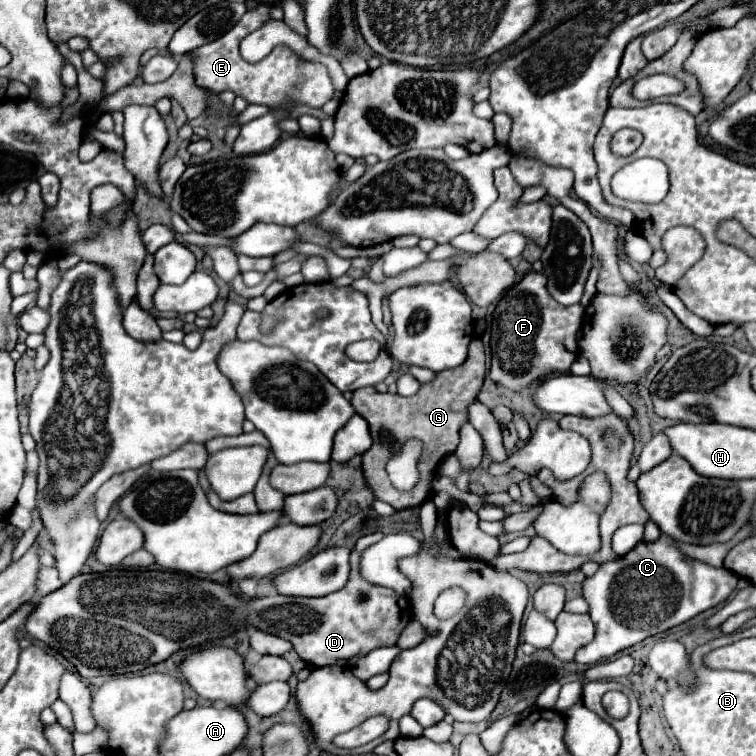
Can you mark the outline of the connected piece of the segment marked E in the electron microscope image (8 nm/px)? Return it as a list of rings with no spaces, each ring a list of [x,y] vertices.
[[[259,4],[256,8],[245,12],[245,16],[221,38],[199,46],[197,50],[191,50],[193,58],[193,74],[195,84],[201,88],[207,88],[215,94],[223,90],[231,90],[237,96],[243,96],[251,104],[265,104],[269,108],[281,106],[281,104],[307,104],[311,108],[321,108],[327,100],[333,96],[333,84],[327,74],[327,68],[317,62],[305,62],[299,60],[299,56],[285,44],[279,44],[273,48],[269,56],[263,60],[251,64],[243,60],[239,54],[239,42],[257,28],[261,27],[267,20],[270,20],[272,5]]]

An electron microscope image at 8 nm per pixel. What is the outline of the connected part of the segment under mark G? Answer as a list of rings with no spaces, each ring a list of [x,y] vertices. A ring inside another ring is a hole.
[[[473,338],[469,344],[467,360],[457,368],[439,372],[437,378],[429,384],[423,384],[415,396],[403,398],[399,394],[395,394],[395,396],[393,394],[379,394],[371,386],[359,388],[357,392],[353,392],[351,404],[353,404],[355,412],[369,422],[369,432],[373,438],[373,446],[363,454],[361,466],[363,466],[365,482],[377,500],[391,504],[395,510],[405,510],[405,508],[417,508],[421,502],[425,502],[429,498],[429,494],[425,492],[421,482],[411,492],[399,492],[397,488],[393,488],[389,484],[389,478],[385,472],[387,460],[401,450],[401,444],[405,444],[405,440],[411,440],[411,438],[421,440],[423,454],[419,460],[419,464],[421,464],[419,472],[423,472],[425,480],[429,478],[429,484],[431,484],[431,476],[437,470],[437,464],[445,456],[453,454],[460,443],[459,431],[465,422],[469,422],[469,406],[477,400],[477,396],[481,392],[485,368],[487,366],[485,366],[483,342],[479,338]],[[423,458],[429,458],[429,462],[423,464]]]

